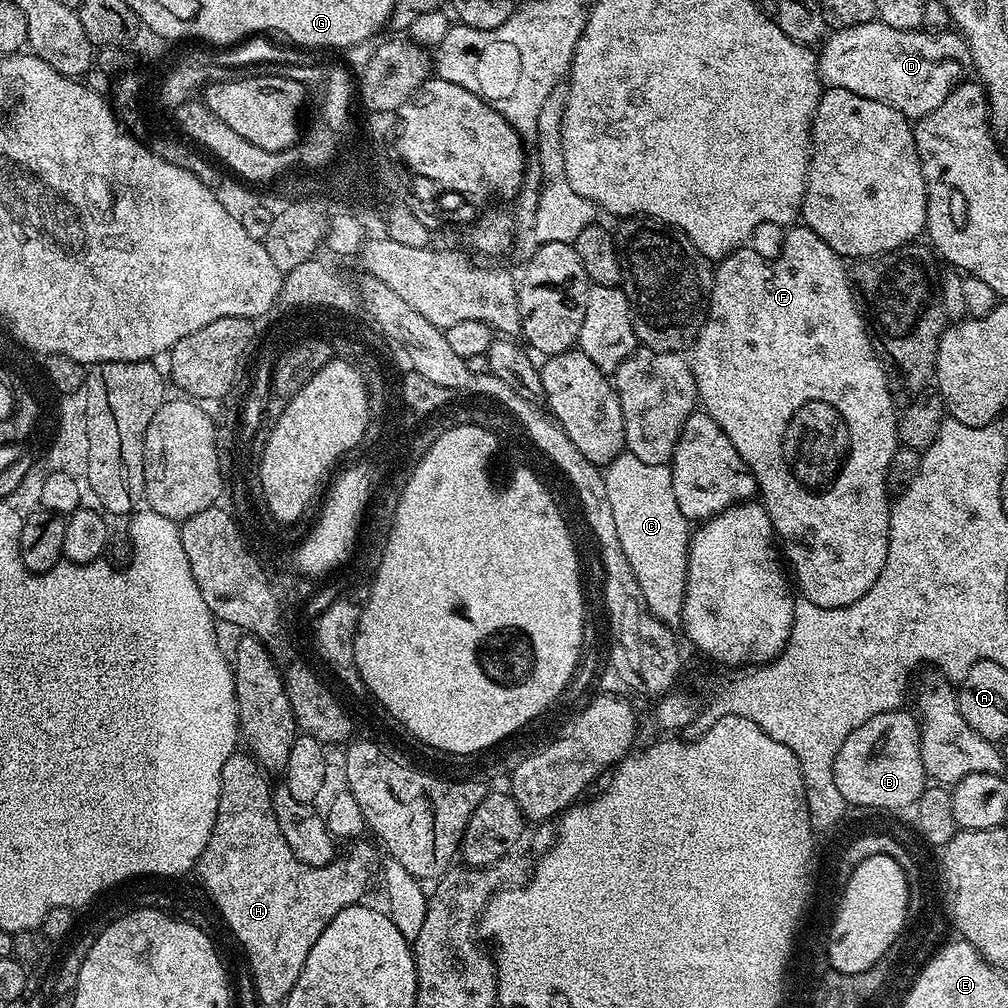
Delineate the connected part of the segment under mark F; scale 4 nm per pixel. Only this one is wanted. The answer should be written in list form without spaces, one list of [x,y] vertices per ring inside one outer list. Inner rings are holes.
[[[792,226],[787,229],[787,232],[788,237],[784,240],[784,249],[781,250],[780,257],[773,264],[766,257],[751,252],[748,246],[741,247],[719,261],[712,281],[712,302],[708,305],[708,320],[704,323],[704,329],[701,330],[700,337],[691,349],[693,352],[692,356],[690,355],[690,363],[692,372],[696,375],[698,400],[703,411],[712,416],[714,422],[718,422],[718,426],[734,442],[734,448],[738,450],[742,462],[752,471],[752,477],[756,480],[759,493],[762,496],[764,494],[762,503],[768,509],[768,516],[772,519],[775,535],[779,539],[780,536],[784,539],[782,552],[786,560],[786,555],[788,555],[789,561],[787,560],[787,563],[790,565],[790,572],[794,577],[794,584],[798,592],[798,587],[800,587],[799,595],[823,608],[845,608],[847,604],[853,604],[855,600],[862,598],[866,594],[866,590],[870,590],[870,586],[876,581],[886,562],[888,518],[890,515],[888,463],[898,447],[896,435],[898,408],[895,408],[897,405],[894,403],[894,392],[890,387],[885,365],[870,339],[865,317],[864,320],[860,317],[862,308],[858,303],[858,296],[854,291],[849,269],[847,267],[844,269],[845,261],[807,226]],[[802,410],[810,410],[812,416],[810,416],[808,424],[802,428],[802,434],[798,434],[798,440],[794,442],[794,446],[788,442],[788,436],[786,436],[788,456],[784,454],[780,458],[782,430]]]

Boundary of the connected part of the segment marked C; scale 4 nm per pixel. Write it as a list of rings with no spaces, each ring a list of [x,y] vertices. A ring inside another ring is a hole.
[[[625,450],[603,469],[603,476],[610,510],[614,510],[614,526],[618,526],[618,542],[626,550],[630,570],[638,578],[644,601],[658,619],[669,626],[675,625],[684,610],[690,524],[678,510],[671,467],[642,462],[642,458]]]

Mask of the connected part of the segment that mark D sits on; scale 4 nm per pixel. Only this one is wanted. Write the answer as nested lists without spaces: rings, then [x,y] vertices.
[[[879,19],[868,24],[837,28],[818,48],[821,81],[834,88],[845,88],[854,94],[886,102],[903,116],[925,116],[942,106],[954,82],[961,79],[956,48],[942,37],[927,30],[907,32],[891,28],[881,24]]]

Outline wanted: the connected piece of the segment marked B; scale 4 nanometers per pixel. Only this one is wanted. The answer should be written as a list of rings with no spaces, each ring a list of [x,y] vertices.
[[[883,712],[854,730],[855,735],[840,753],[840,764],[837,765],[843,797],[868,805],[881,805],[885,810],[912,806],[912,797],[920,790],[921,782],[926,780],[920,756],[921,729],[896,725],[896,718],[896,712]]]

